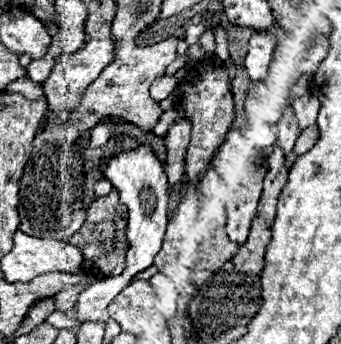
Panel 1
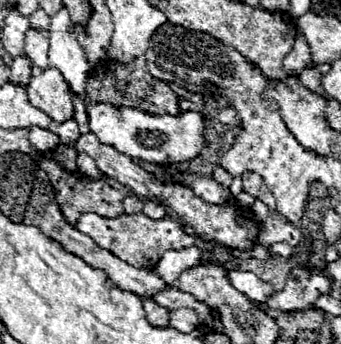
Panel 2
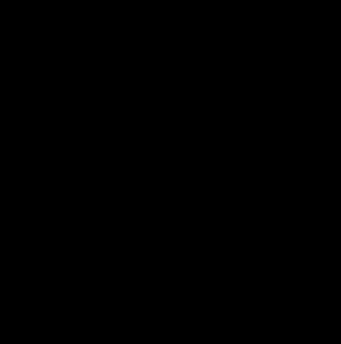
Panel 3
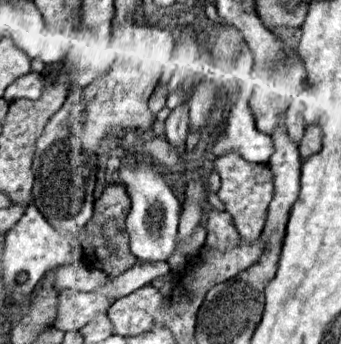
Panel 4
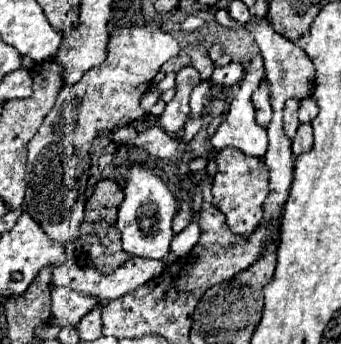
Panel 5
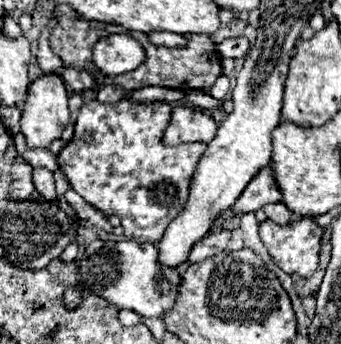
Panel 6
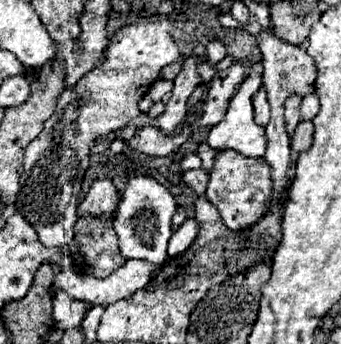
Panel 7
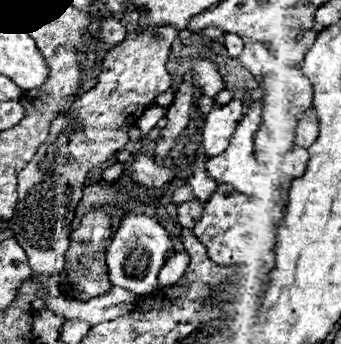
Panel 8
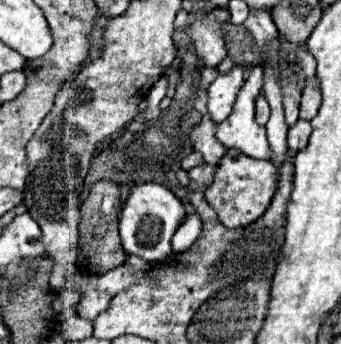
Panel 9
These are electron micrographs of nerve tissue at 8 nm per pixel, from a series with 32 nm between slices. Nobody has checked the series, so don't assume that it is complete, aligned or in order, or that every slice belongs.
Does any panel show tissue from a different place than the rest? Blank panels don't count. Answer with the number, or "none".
6

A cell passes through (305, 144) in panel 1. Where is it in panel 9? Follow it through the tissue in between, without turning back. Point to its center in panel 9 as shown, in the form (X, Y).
(298, 136)

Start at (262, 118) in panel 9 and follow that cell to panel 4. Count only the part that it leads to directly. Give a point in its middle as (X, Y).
(265, 107)

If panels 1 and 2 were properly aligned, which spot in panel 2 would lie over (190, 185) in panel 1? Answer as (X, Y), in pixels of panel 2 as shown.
(155, 189)

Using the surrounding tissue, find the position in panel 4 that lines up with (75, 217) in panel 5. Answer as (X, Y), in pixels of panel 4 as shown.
(82, 216)

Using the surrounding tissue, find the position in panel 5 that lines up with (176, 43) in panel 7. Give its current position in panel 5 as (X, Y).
(174, 41)

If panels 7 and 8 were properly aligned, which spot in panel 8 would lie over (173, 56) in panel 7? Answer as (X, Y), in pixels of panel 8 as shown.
(166, 84)

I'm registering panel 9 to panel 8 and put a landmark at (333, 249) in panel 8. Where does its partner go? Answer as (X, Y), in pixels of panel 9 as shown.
(338, 222)

